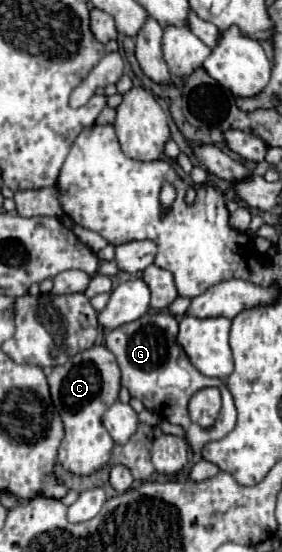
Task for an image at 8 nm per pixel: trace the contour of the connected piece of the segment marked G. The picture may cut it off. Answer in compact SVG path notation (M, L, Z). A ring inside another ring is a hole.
M149 313L133 323L127 323L127 325L121 325L121 327L109 331L105 335L105 345L117 357L117 363L121 369L121 385L127 387L131 397L141 399L147 409L155 411L157 415L163 415L167 421L181 425L187 431L187 441L191 443L191 449L197 453L203 449L203 445L225 437L235 427L237 413L235 413L233 397L231 397L229 389L225 387L225 383L221 379L201 375L191 365L183 347L177 343L177 331L179 331L179 325L177 325L173 315ZM206 387L217 387L221 391L221 397L223 397L219 417L217 417L215 425L209 429L203 429L197 423L193 423L189 417L189 411L187 411L189 399L199 389Z

